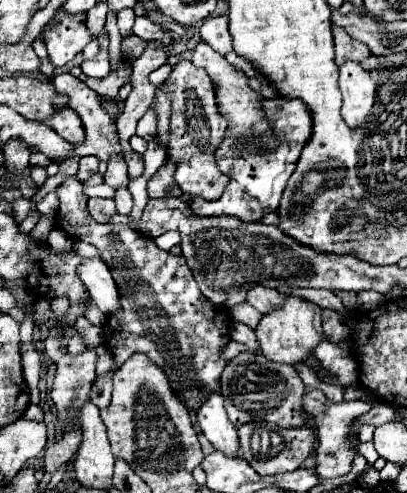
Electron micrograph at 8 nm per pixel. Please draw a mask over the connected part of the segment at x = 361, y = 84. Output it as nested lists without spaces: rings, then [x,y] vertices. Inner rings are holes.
[[[348,61],[340,65],[340,91],[344,95],[342,117],[348,127],[356,129],[366,121],[374,105],[376,81],[360,63]]]

